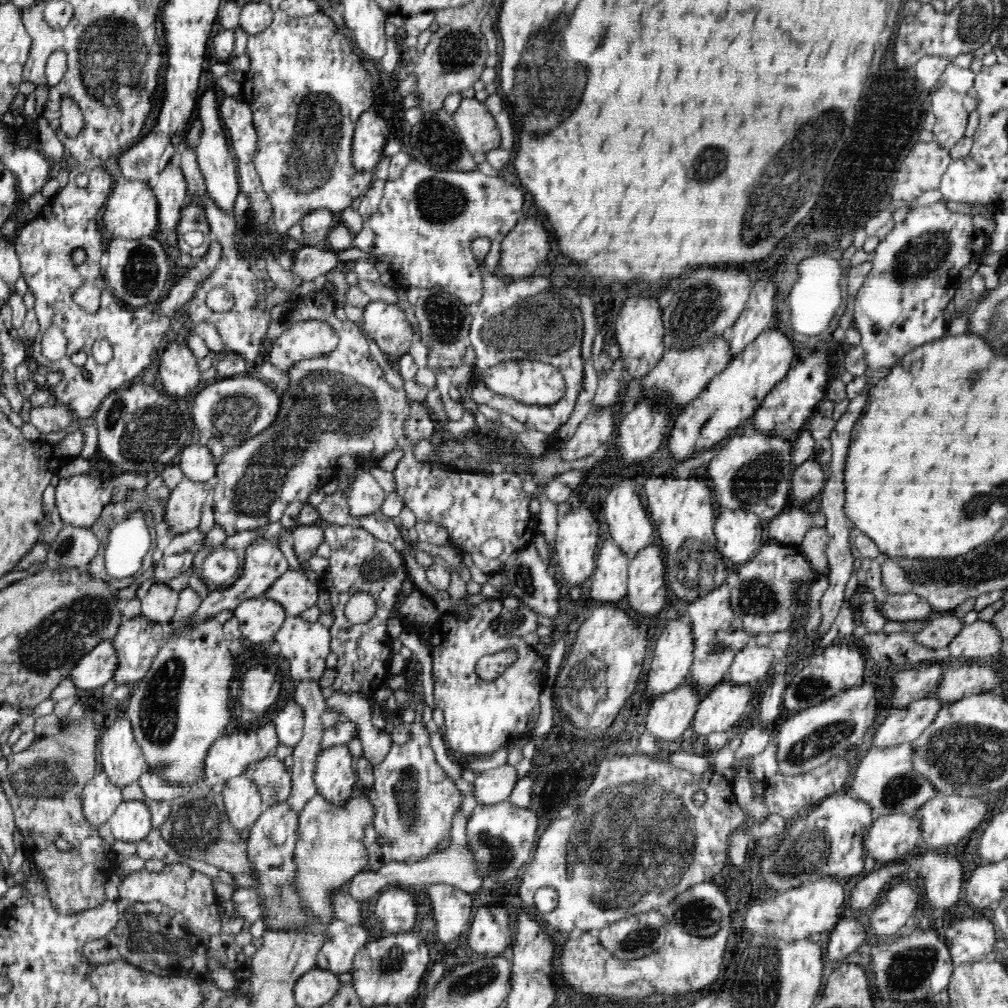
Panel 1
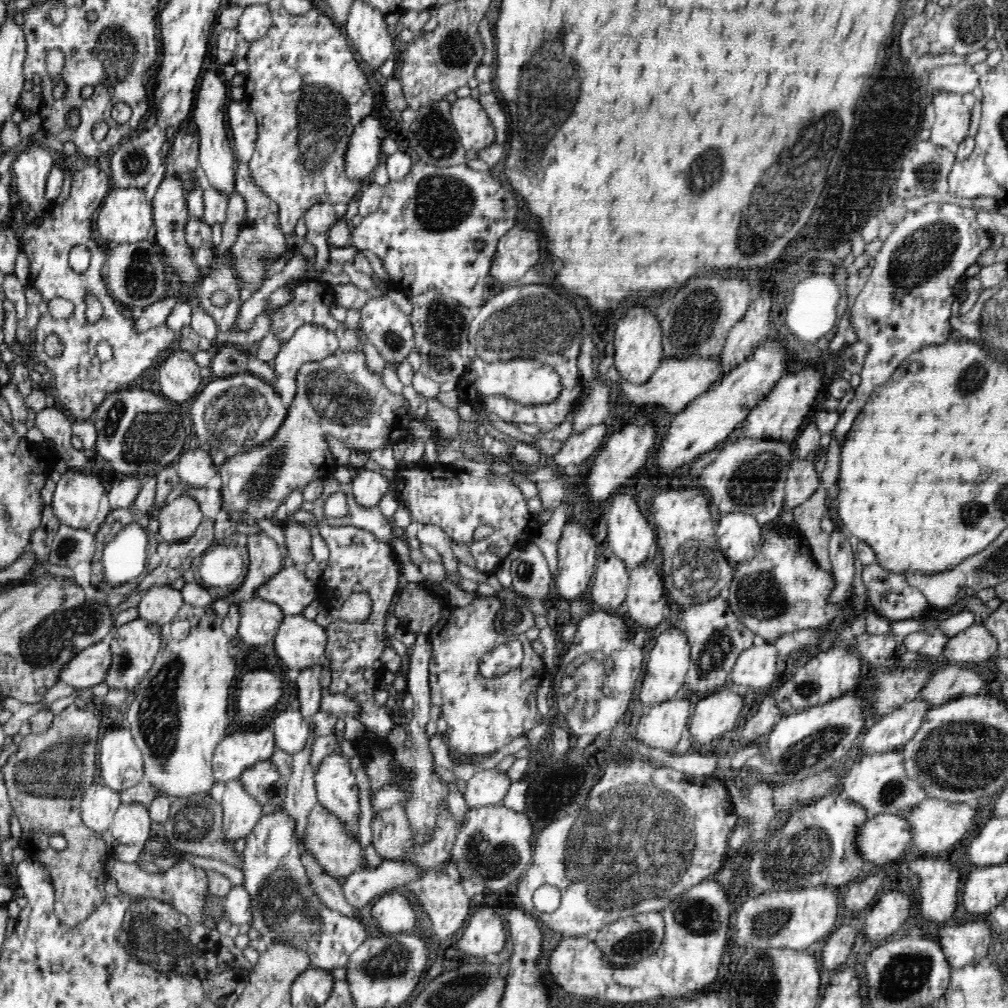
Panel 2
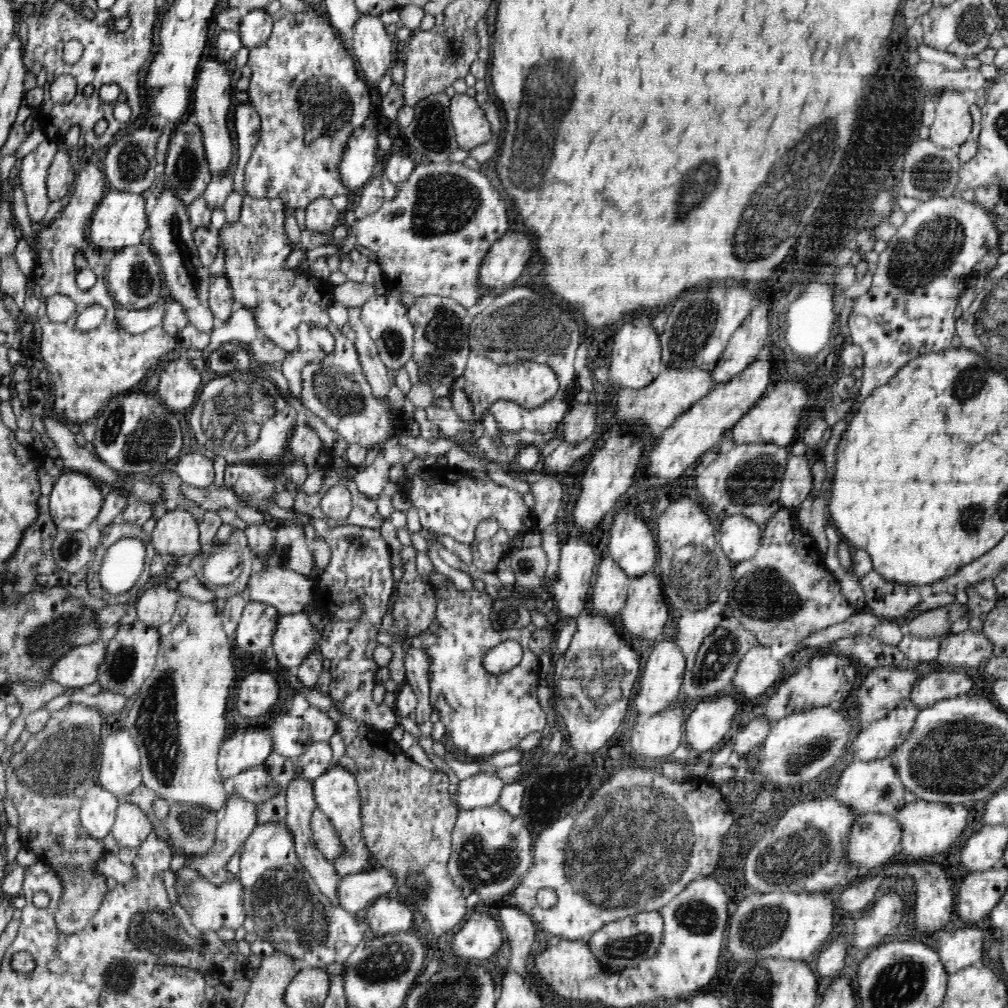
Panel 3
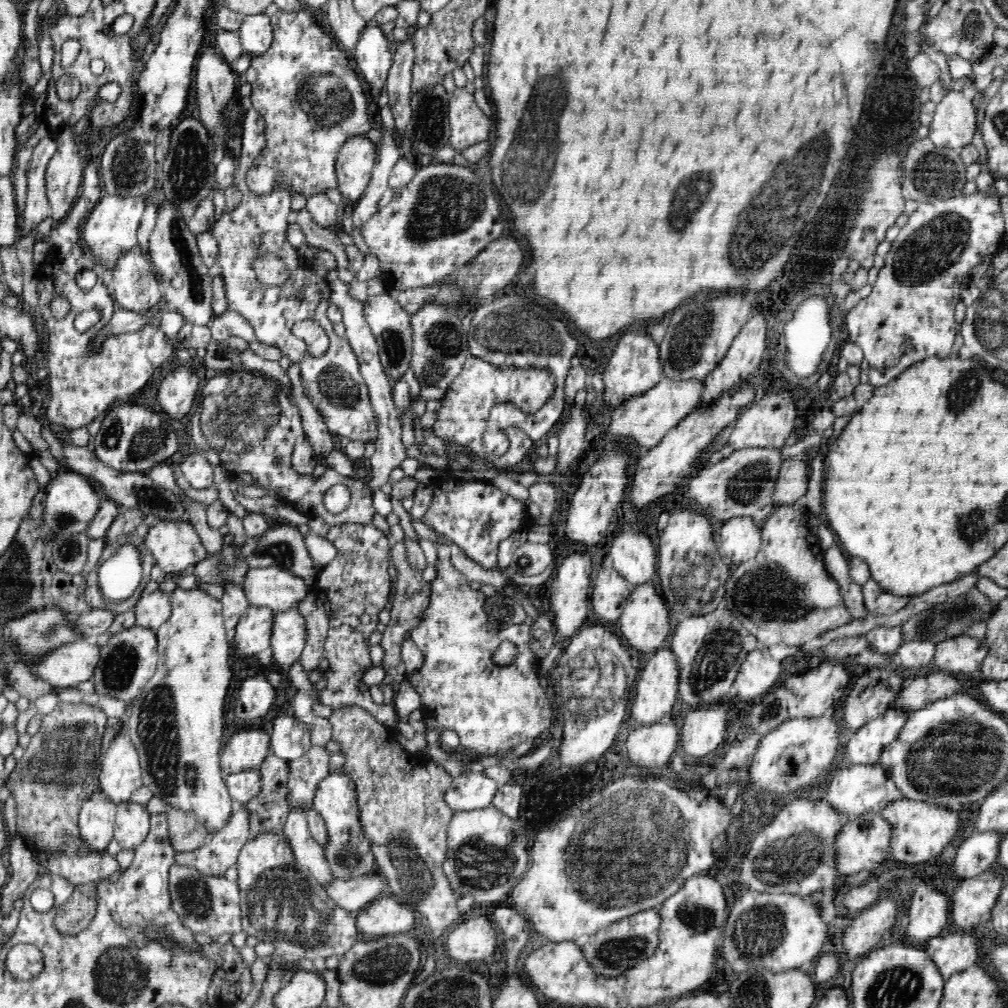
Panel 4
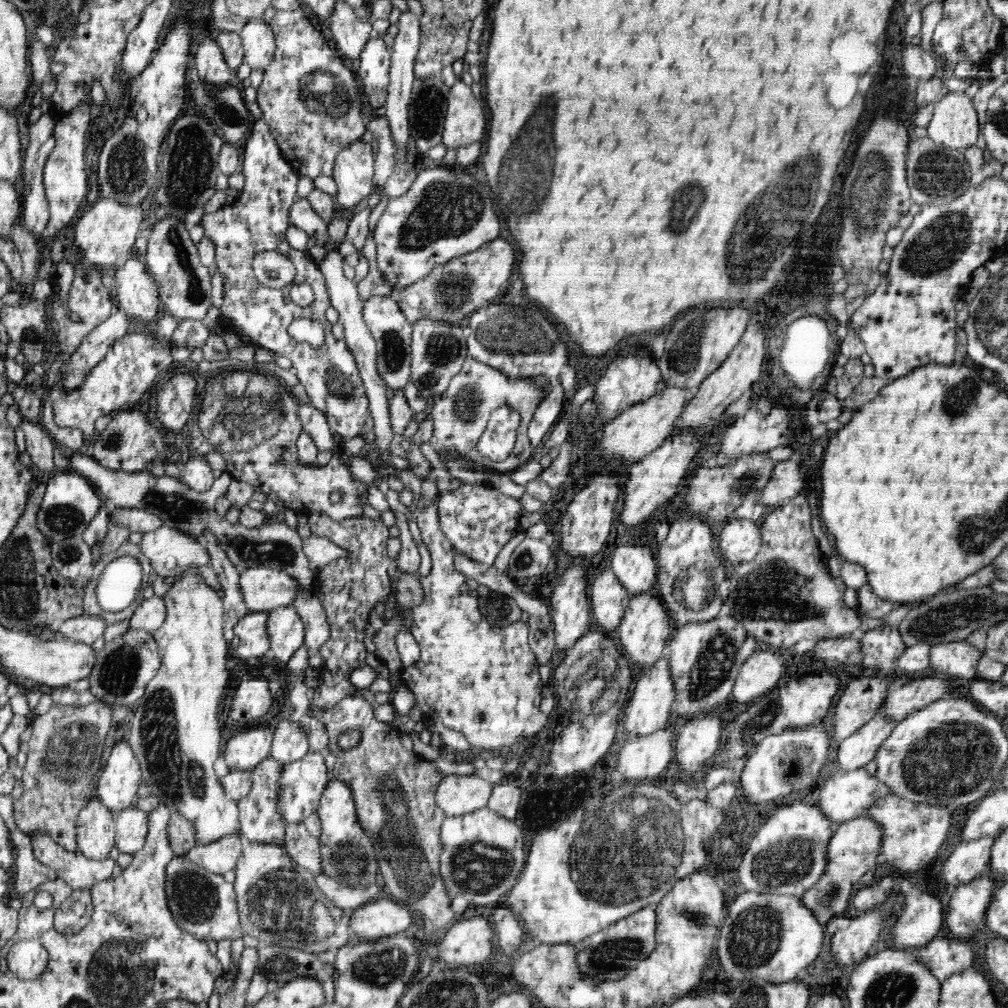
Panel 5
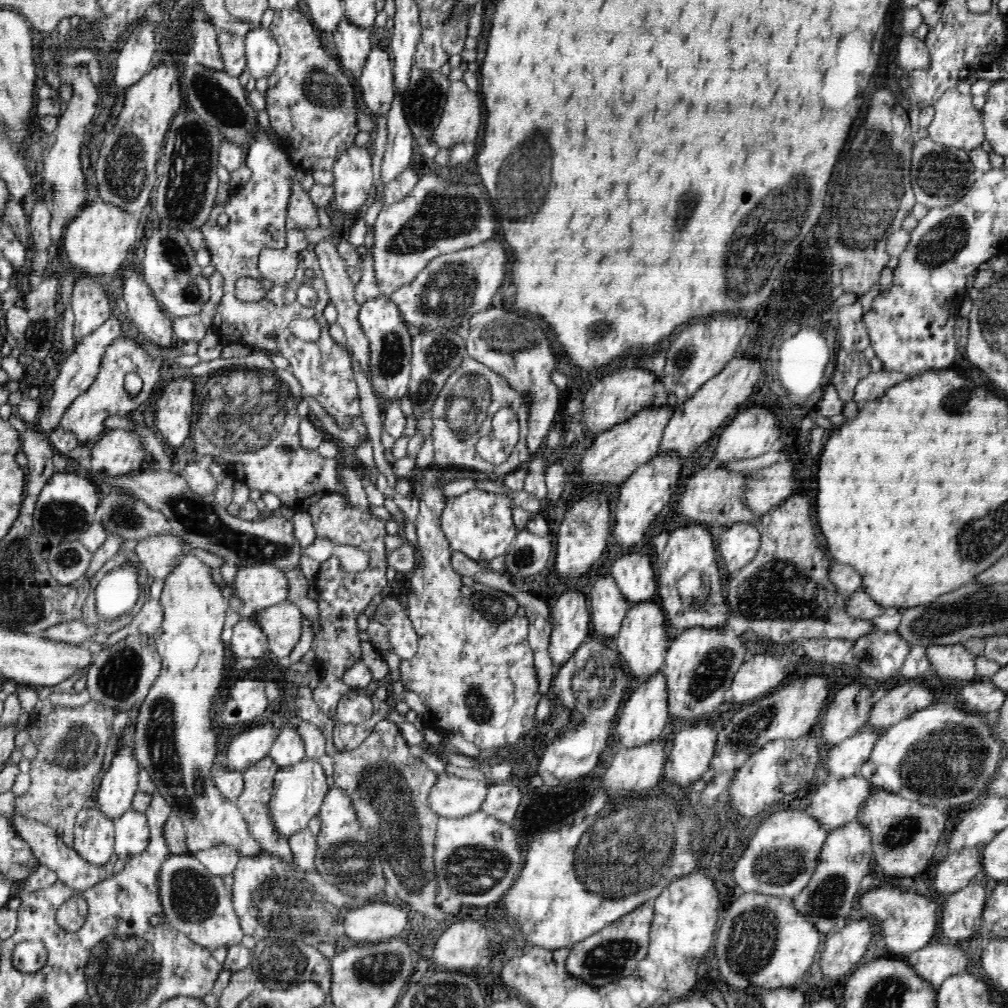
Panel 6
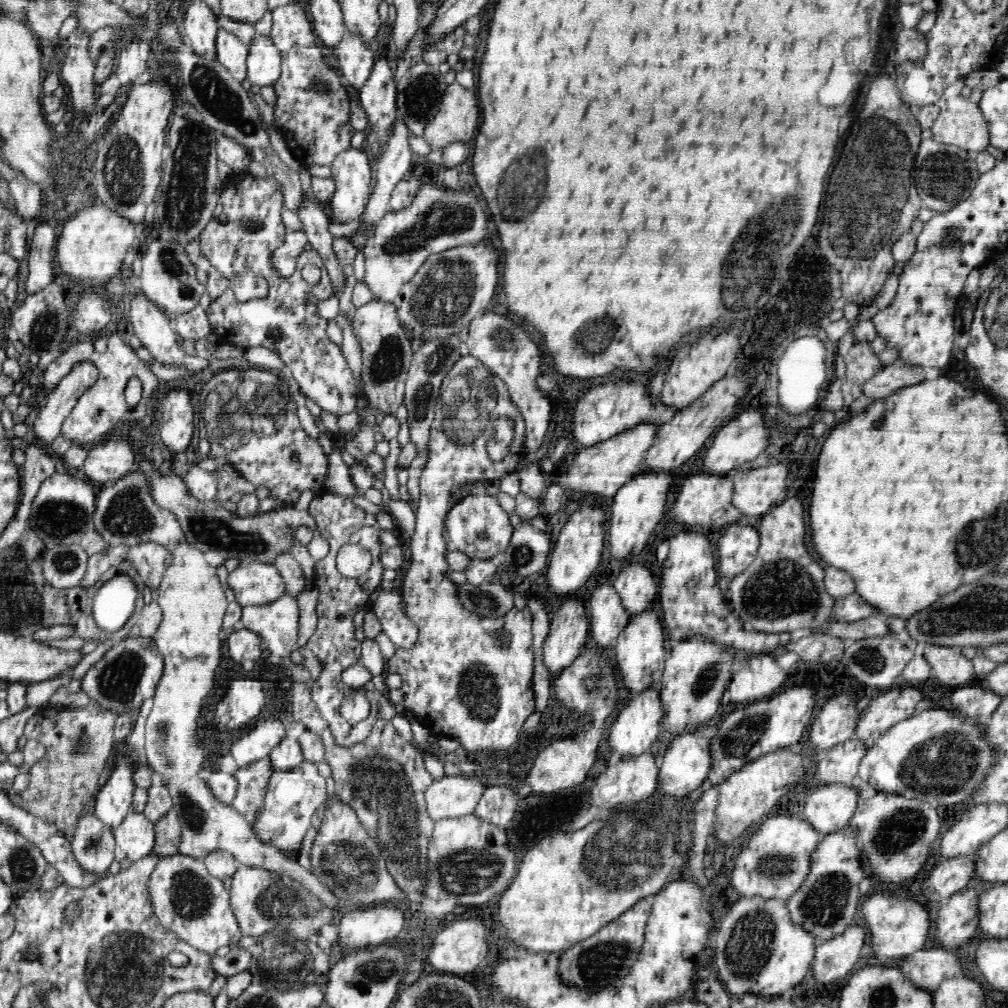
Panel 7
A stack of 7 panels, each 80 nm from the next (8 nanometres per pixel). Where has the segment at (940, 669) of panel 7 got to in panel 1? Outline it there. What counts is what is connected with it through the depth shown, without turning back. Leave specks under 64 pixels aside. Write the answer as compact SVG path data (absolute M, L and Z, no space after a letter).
M978 619L964 625L948 647L954 658L965 658L970 663L982 662L1001 653L1002 635L992 621Z

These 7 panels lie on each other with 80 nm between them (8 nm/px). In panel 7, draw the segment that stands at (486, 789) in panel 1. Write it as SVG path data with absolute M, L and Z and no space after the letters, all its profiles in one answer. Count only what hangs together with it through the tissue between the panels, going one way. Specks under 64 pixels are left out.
M448 775L435 779L424 794L430 818L436 822L473 814L485 787L479 779Z

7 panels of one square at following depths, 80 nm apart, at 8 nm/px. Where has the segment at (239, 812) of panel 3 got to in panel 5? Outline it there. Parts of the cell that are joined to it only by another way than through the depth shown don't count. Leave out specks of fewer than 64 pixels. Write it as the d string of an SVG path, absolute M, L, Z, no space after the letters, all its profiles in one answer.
M240 833L219 838L218 841L207 845L197 844L190 849L184 858L207 868L211 873L223 875L228 870L234 870L238 857L242 854L246 845L245 838Z

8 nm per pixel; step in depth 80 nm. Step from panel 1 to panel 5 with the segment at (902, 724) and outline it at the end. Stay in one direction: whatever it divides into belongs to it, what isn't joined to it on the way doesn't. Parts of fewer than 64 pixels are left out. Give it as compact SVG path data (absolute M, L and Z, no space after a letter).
M877 714L854 734L839 742L837 760L841 771L862 768L868 764L897 722Z

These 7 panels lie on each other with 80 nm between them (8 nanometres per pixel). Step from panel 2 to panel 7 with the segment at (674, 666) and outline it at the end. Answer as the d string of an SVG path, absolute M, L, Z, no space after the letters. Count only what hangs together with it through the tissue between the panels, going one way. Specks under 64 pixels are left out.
M654 684L650 689L636 693L636 696L618 711L618 716L610 728L608 748L620 756L638 757L639 754L648 752L654 740L660 736L662 718L664 718L664 707L660 704L660 691Z

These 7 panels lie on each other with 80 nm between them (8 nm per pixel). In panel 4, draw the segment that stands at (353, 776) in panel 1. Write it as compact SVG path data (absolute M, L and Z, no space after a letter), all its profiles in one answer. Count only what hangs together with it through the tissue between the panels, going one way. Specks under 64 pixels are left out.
M330 773L325 776L315 790L313 809L324 819L328 838L325 840L324 856L328 868L336 879L374 877L378 872L376 858L372 846L360 826L359 810L357 809L356 789L352 780L341 774Z

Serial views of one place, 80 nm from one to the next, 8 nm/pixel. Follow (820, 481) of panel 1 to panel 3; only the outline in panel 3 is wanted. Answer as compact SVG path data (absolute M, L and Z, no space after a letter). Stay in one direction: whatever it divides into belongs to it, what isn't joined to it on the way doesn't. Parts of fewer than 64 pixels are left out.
M790 452L784 478L780 482L781 504L788 508L800 506L803 500L810 497L812 488L814 488L814 478L806 455L796 456Z

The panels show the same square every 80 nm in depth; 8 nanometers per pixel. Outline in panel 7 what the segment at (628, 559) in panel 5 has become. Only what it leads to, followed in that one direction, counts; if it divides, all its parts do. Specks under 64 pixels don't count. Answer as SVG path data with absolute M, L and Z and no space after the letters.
M642 562L619 564L616 574L610 580L629 617L657 607L659 588L656 588L652 573Z

